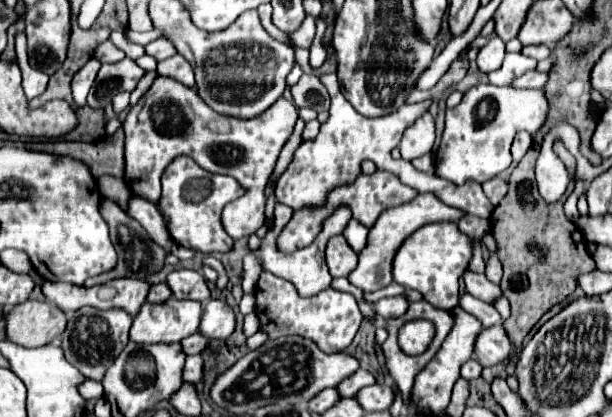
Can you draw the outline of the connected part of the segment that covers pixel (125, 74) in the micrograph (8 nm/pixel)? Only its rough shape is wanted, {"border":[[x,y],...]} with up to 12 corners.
{"border":[[131,58],[103,64],[87,96],[103,108],[131,92],[143,70]]}

